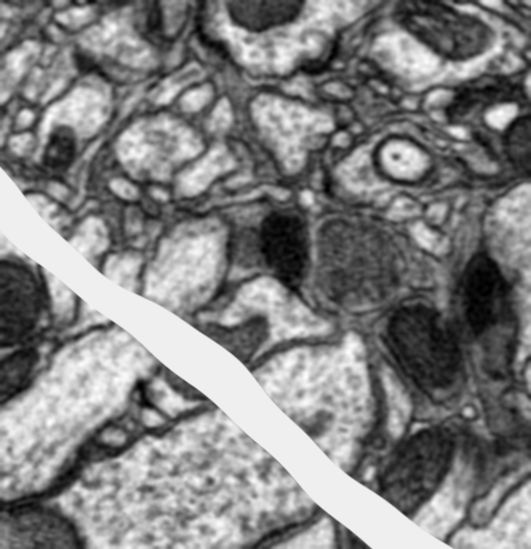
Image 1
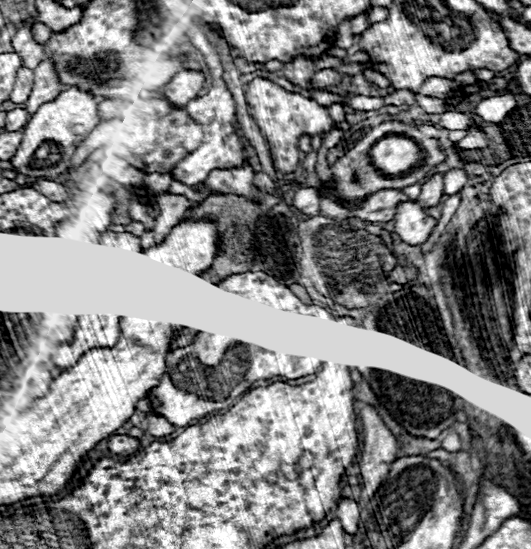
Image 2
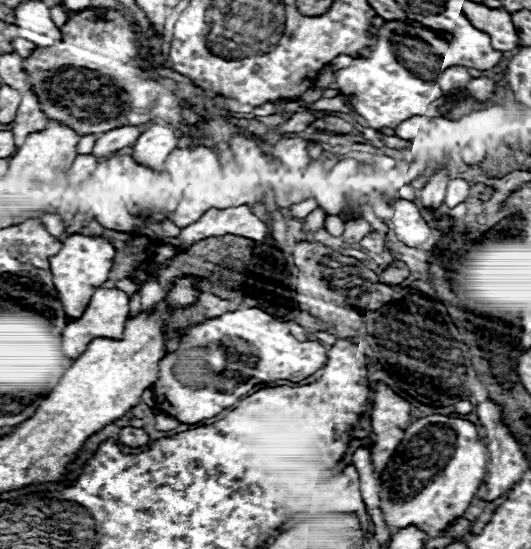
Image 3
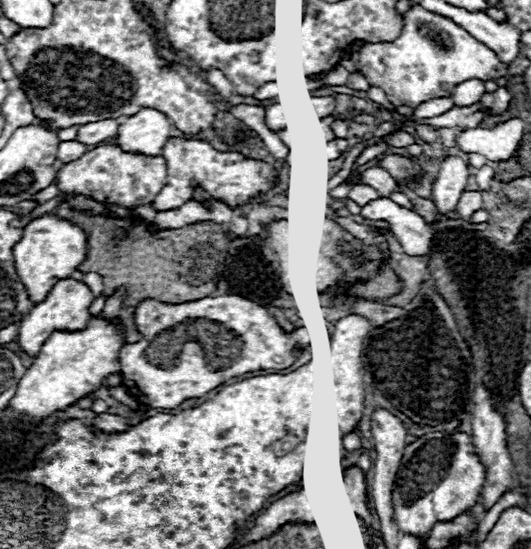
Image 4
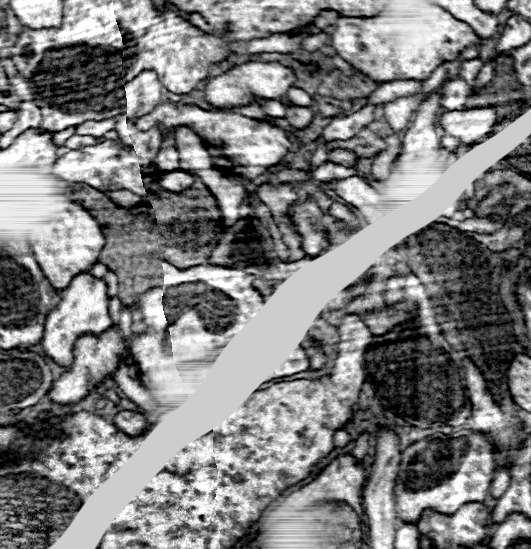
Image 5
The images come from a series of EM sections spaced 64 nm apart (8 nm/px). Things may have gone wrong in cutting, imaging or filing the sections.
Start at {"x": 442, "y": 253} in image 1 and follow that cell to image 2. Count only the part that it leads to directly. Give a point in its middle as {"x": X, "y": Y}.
{"x": 415, "y": 226}

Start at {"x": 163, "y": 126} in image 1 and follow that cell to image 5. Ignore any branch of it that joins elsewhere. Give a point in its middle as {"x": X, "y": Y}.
{"x": 108, "y": 167}

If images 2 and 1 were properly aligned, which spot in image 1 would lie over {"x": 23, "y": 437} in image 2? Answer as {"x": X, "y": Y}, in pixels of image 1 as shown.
{"x": 19, "y": 423}

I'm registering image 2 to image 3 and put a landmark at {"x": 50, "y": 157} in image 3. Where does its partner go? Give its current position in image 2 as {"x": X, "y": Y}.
{"x": 62, "y": 129}

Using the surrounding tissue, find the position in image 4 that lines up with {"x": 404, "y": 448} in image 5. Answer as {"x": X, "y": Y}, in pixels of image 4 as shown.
{"x": 406, "y": 448}

